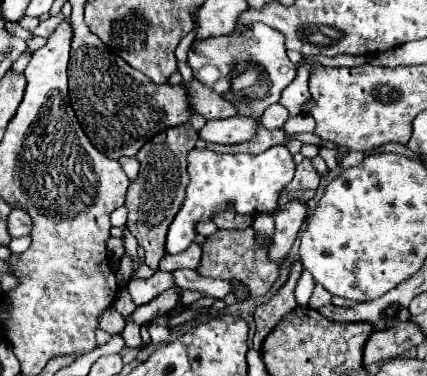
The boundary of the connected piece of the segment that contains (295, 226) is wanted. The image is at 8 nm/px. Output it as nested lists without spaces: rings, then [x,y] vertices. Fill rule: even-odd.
[[[293,200],[285,210],[275,212],[275,236],[269,246],[271,262],[283,262],[289,256],[297,232],[305,220],[305,214],[307,206],[301,204],[299,200]]]

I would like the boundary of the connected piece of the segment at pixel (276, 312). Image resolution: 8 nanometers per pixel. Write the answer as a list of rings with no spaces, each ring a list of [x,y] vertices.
[[[295,260],[289,268],[289,278],[281,290],[271,298],[267,300],[265,304],[257,306],[255,310],[255,324],[257,324],[257,330],[255,330],[255,338],[253,338],[253,348],[255,350],[261,350],[263,348],[263,340],[265,336],[273,330],[273,326],[285,316],[289,314],[293,308],[297,308],[297,300],[295,300],[295,284],[299,280],[303,272],[303,266],[299,260]]]

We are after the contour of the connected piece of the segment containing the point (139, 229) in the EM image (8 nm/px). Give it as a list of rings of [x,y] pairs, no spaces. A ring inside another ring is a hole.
[[[181,124],[165,130],[165,136],[167,138],[161,140],[149,140],[137,152],[137,160],[141,162],[141,168],[139,168],[139,176],[129,184],[127,200],[125,200],[125,206],[129,210],[127,228],[137,238],[139,246],[143,246],[145,264],[153,272],[159,270],[159,262],[167,256],[165,234],[185,200],[185,188],[189,182],[185,156],[199,140],[199,132],[191,124]]]

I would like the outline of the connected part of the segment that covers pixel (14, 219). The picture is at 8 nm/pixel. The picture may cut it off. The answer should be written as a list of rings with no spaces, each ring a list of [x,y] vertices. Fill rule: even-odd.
[[[13,208],[9,214],[9,234],[17,238],[17,236],[27,236],[29,230],[33,230],[33,220],[29,218],[29,212]]]

